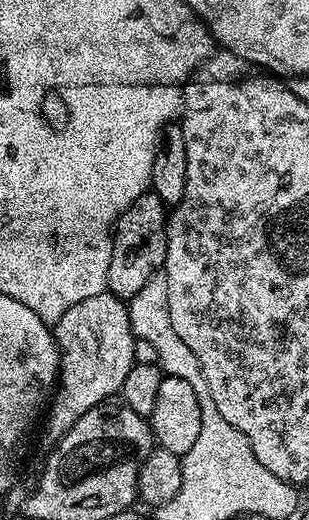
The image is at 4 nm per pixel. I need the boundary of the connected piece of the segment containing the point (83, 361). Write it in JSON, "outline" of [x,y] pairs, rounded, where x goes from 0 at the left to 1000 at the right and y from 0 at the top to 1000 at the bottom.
{"outline":[[[350,556],[307,571],[282,571],[282,579],[256,579],[256,587],[230,587],[230,594],[191,610],[168,638],[197,681],[197,712],[139,806],[159,856],[197,846],[282,787],[307,787],[388,754],[411,717],[430,708],[443,660],[408,577],[372,571]]]}

